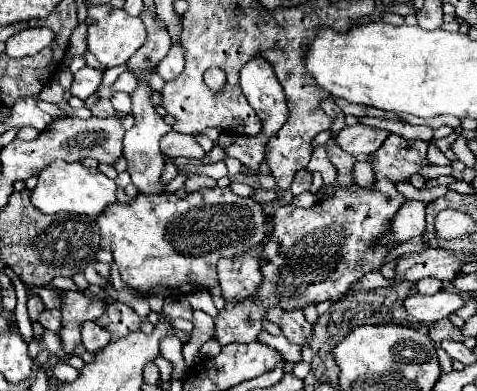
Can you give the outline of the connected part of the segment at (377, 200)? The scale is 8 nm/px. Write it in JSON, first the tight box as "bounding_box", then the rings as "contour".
{"bounding_box":[214,134,430,346],"contour":[[[390,134],[388,140],[374,152],[374,162],[372,162],[376,168],[374,190],[364,190],[362,186],[354,184],[354,186],[340,188],[332,200],[318,200],[312,208],[298,208],[294,204],[278,208],[278,212],[274,214],[274,224],[276,224],[274,236],[268,240],[262,254],[264,280],[258,288],[258,294],[252,300],[244,300],[240,304],[238,302],[226,304],[226,308],[214,318],[214,324],[216,324],[214,338],[222,346],[230,342],[254,342],[258,334],[262,332],[262,320],[268,308],[282,306],[286,310],[294,310],[294,308],[304,308],[310,302],[318,304],[324,300],[338,300],[346,296],[352,282],[356,282],[366,272],[380,268],[386,252],[390,250],[382,246],[374,246],[374,238],[386,232],[386,228],[390,226],[390,216],[394,216],[394,212],[398,212],[398,208],[406,202],[406,198],[396,190],[394,184],[398,180],[408,180],[420,168],[430,166],[430,162],[426,160],[426,150],[428,150],[428,144],[422,140],[406,140],[402,136]]]}

